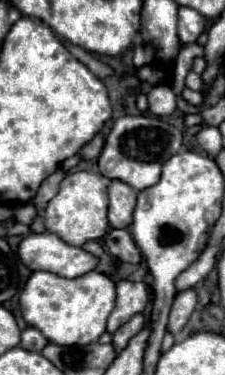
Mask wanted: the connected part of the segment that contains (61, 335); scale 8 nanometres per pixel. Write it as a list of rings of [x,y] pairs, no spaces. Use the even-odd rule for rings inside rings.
[[[35,271],[27,279],[19,307],[25,323],[39,329],[55,345],[89,345],[101,337],[107,317],[115,307],[115,283],[109,275],[89,271],[75,279],[57,277],[55,273]]]

